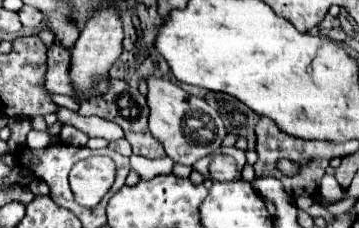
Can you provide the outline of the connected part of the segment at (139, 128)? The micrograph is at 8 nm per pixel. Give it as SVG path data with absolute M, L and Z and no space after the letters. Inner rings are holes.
M110 79L106 93L96 97L96 99L86 101L80 107L80 113L82 115L98 115L102 119L118 123L122 127L122 131L124 131L124 137L132 145L132 153L134 155L142 155L142 157L148 157L148 159L158 159L158 157L166 155L164 149L160 147L160 143L156 143L156 139L152 139L152 135L148 131L148 105L146 105L146 97L140 95L138 89L130 87L128 83L124 83L120 79Z

